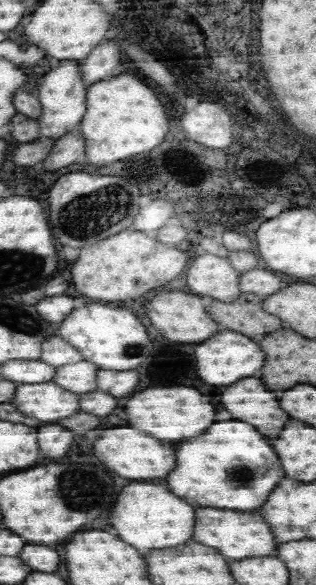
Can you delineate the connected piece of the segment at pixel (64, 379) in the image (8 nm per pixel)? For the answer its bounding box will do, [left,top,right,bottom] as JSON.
[52,361,98,393]

